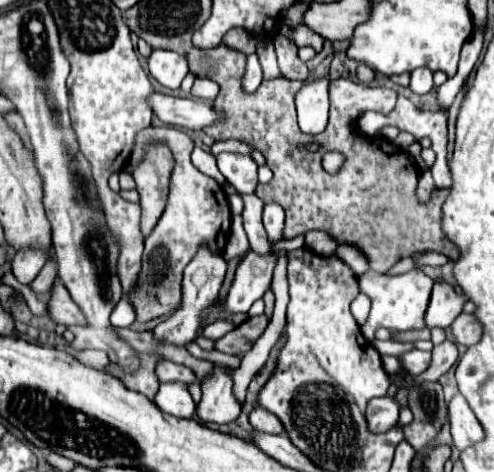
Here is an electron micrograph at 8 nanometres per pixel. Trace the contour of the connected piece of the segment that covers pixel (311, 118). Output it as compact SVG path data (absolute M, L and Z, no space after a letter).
M314 80L296 94L298 124L306 134L320 134L328 124L328 80Z

